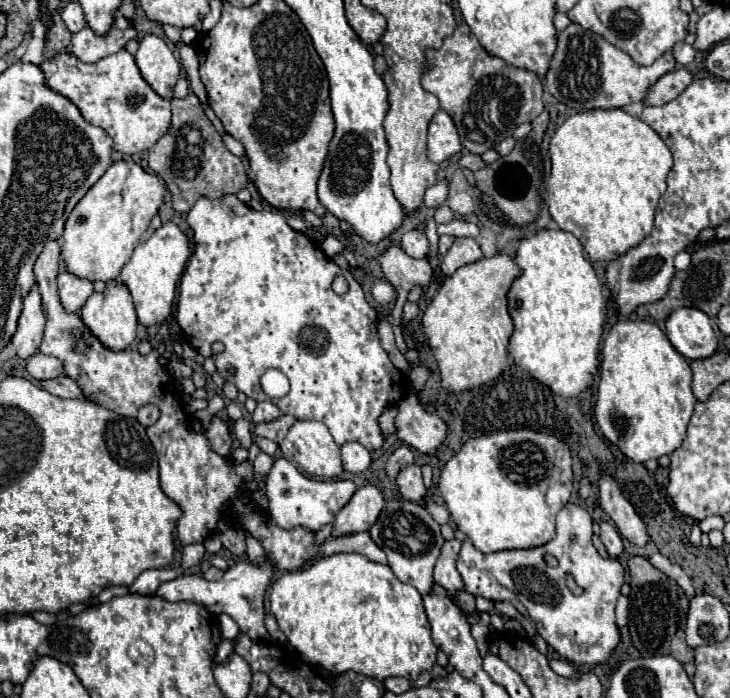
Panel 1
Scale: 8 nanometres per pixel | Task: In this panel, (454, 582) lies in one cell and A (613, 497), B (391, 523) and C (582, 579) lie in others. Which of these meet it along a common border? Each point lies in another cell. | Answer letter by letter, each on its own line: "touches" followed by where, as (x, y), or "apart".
A: apart
B: touches (435, 562)
C: touches (457, 567)

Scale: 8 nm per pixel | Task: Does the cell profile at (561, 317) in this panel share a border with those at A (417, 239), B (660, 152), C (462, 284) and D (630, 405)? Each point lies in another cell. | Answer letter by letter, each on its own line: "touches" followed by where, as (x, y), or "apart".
A: apart
B: touches (579, 242)
C: touches (507, 308)
D: touches (599, 351)

